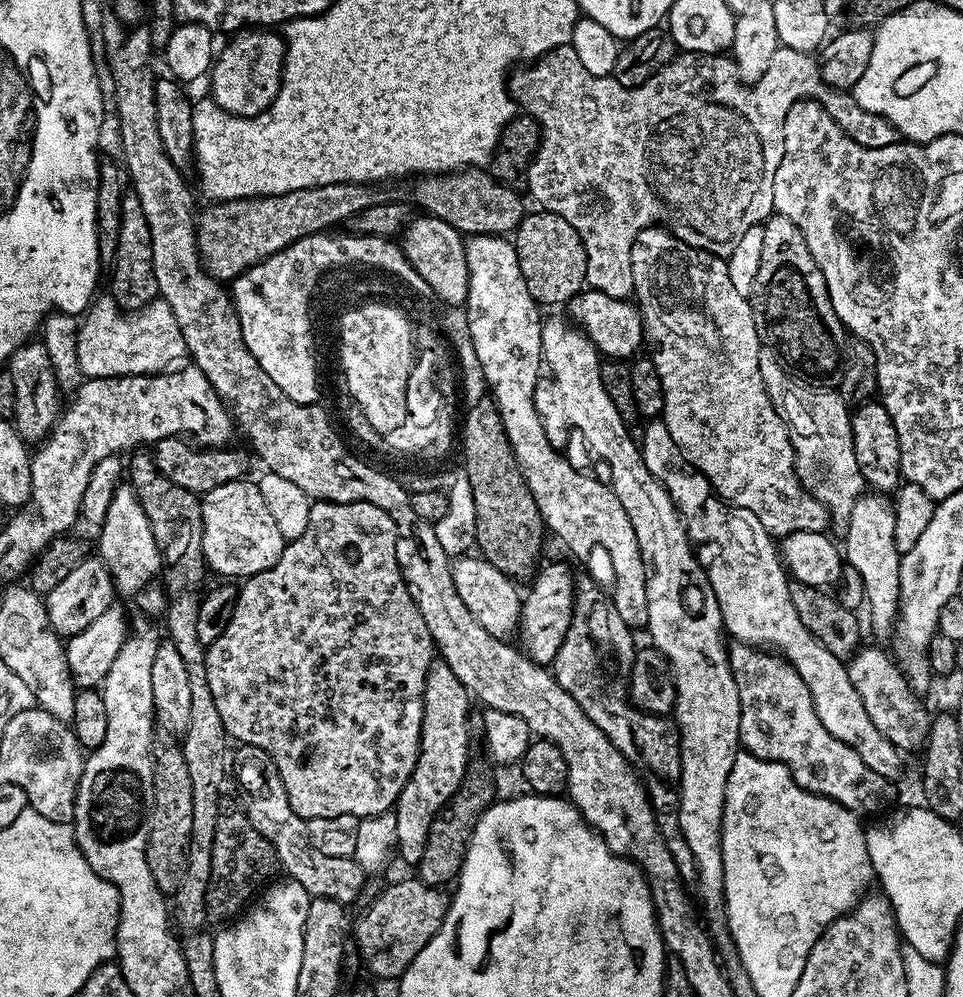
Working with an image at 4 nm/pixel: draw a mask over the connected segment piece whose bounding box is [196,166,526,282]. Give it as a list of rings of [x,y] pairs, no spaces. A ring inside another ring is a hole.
[[[468,166],[454,172],[418,176],[401,184],[334,182],[326,186],[294,190],[281,196],[222,200],[209,203],[209,208],[204,213],[199,213],[196,221],[196,245],[200,251],[200,261],[204,263],[208,274],[215,280],[231,282],[247,268],[291,248],[303,236],[328,232],[343,220],[344,223],[351,221],[352,217],[366,210],[366,206],[389,202],[407,202],[412,206],[417,204],[420,207],[417,209],[423,210],[427,215],[442,218],[442,222],[454,226],[461,234],[512,234],[526,215],[525,197],[520,197],[516,190],[497,180],[491,171],[480,166]]]

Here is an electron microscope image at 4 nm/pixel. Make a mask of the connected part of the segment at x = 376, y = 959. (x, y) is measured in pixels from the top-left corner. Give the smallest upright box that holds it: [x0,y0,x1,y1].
[356,878,450,981]

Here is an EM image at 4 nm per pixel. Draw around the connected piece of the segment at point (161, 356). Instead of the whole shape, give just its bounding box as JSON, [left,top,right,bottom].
[78,294,187,379]

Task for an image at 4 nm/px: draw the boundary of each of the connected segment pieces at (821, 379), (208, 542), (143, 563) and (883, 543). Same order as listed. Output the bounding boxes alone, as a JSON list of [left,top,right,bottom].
[[750,214,848,390],[200,478,286,578],[98,486,162,597],[842,494,901,636]]

